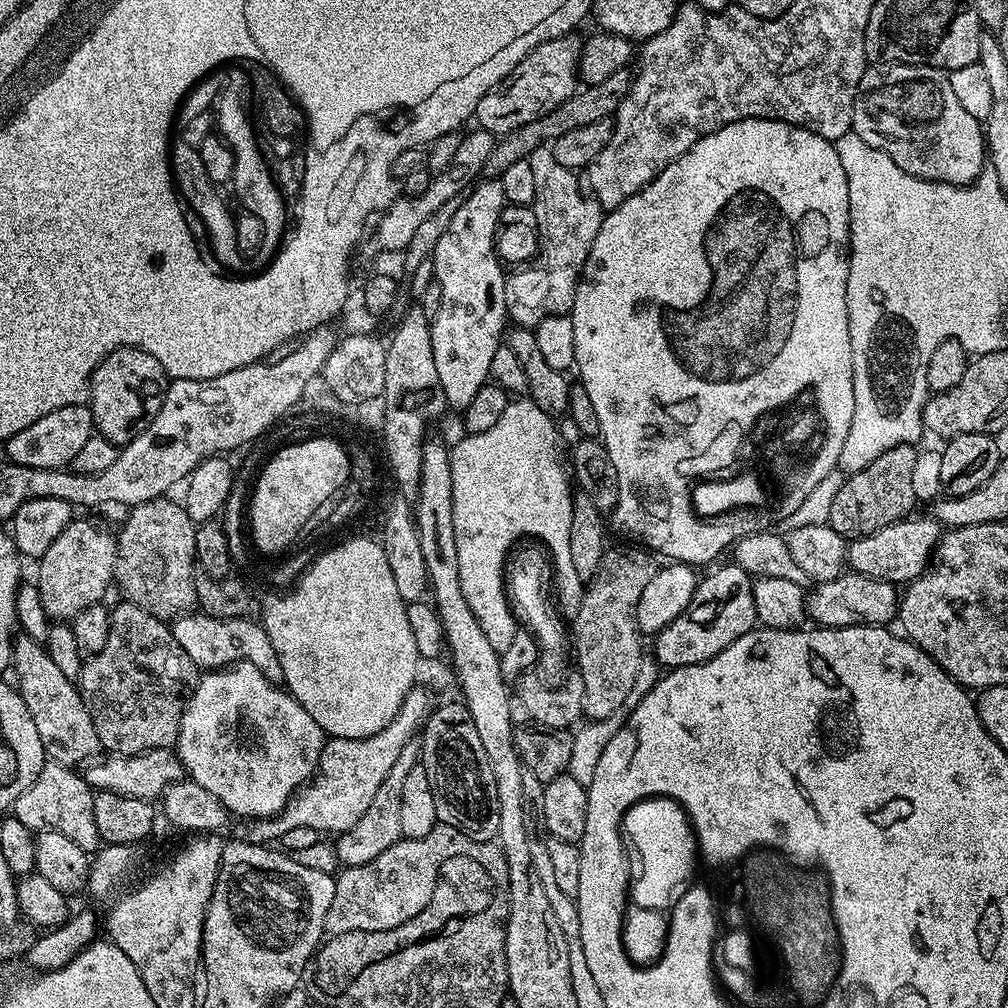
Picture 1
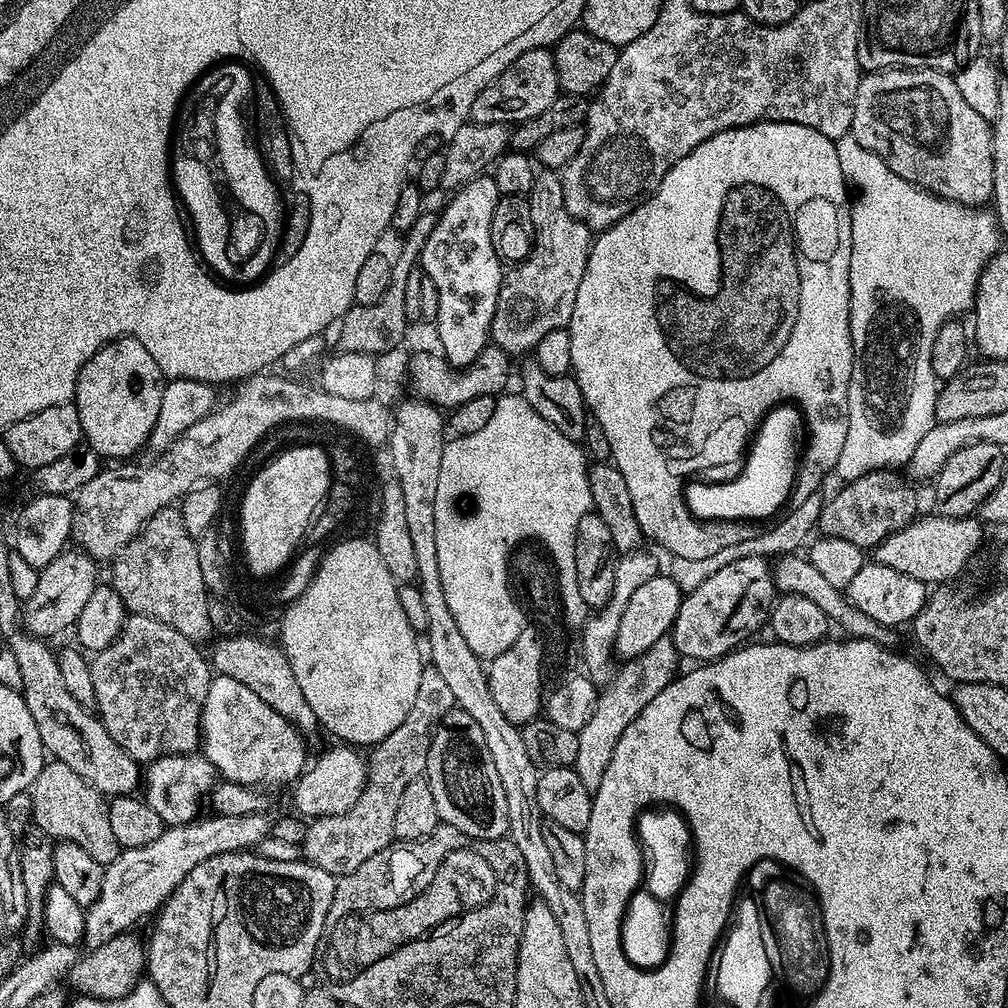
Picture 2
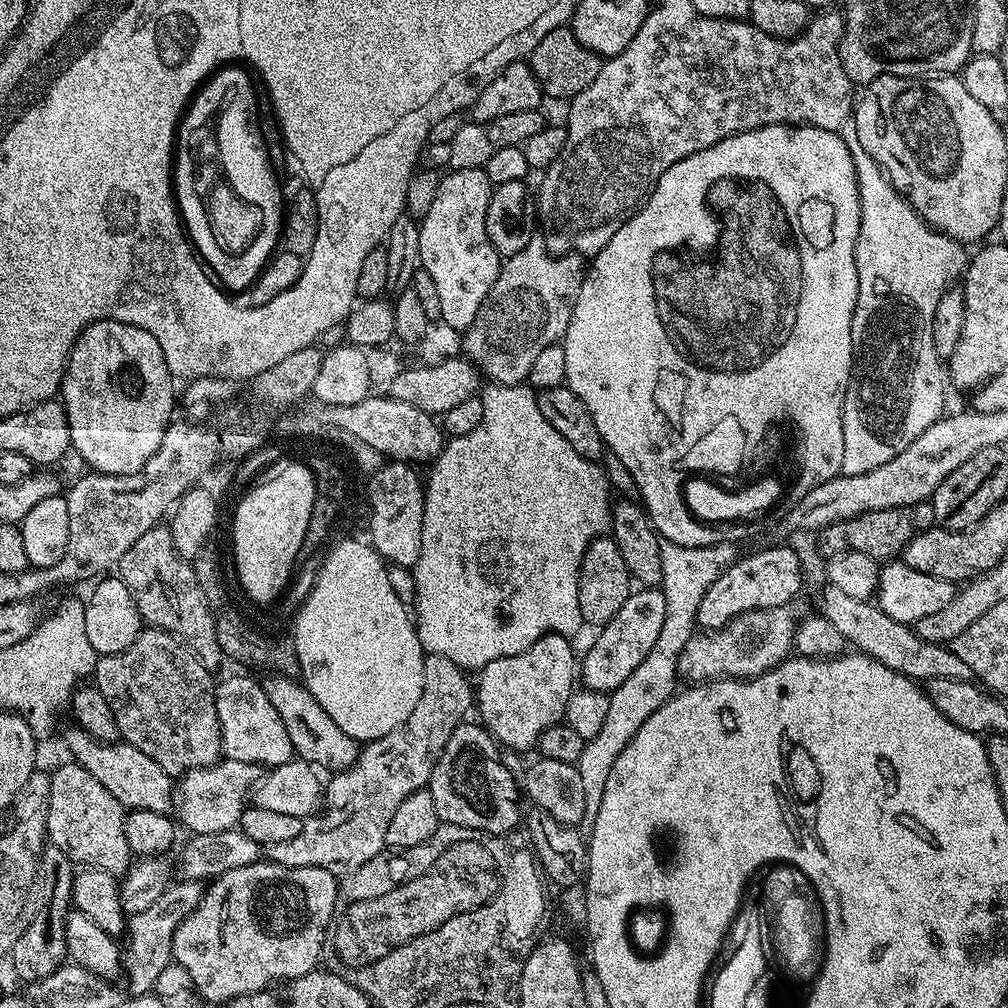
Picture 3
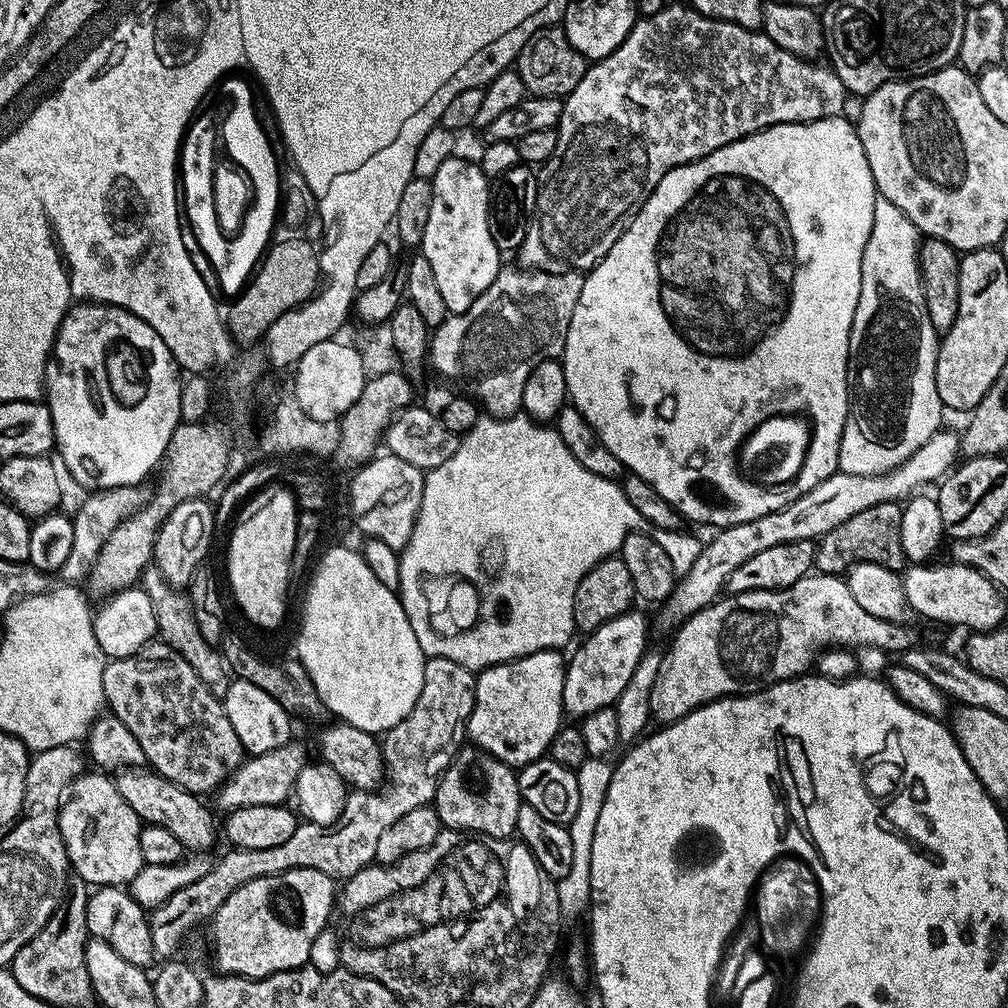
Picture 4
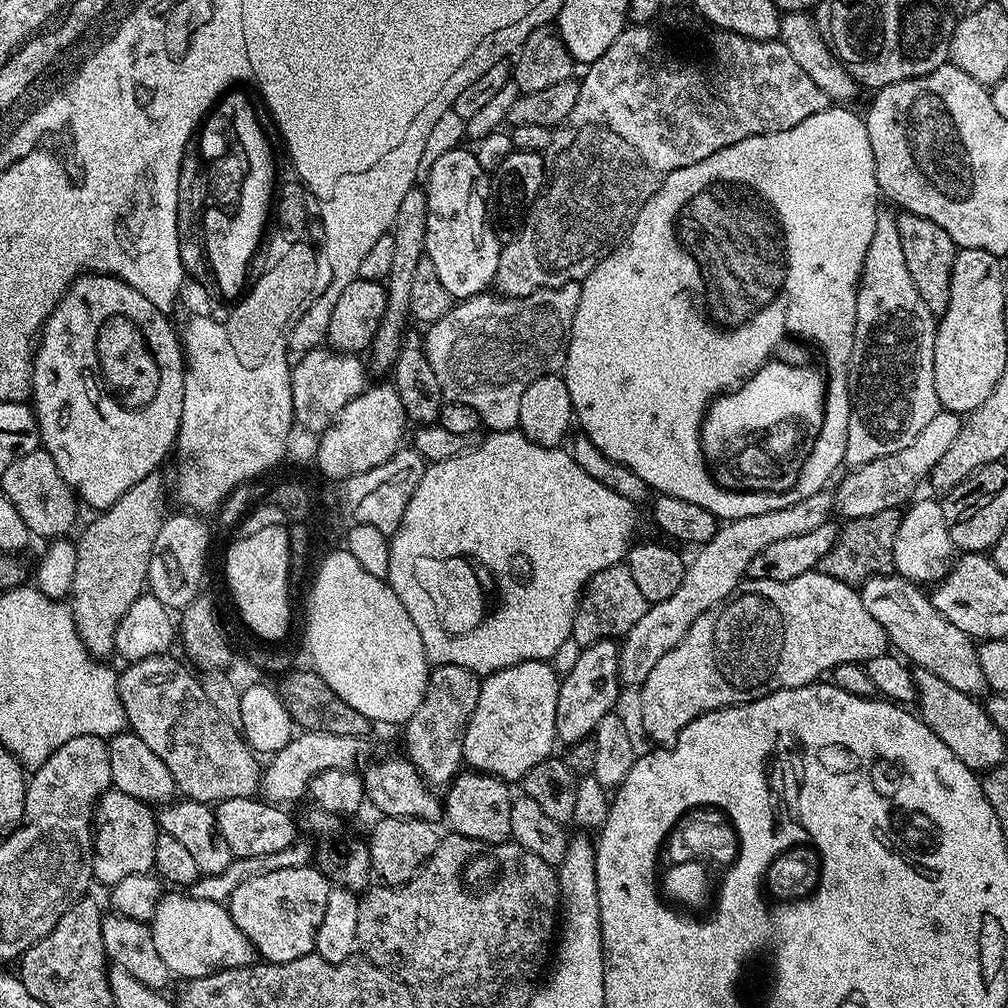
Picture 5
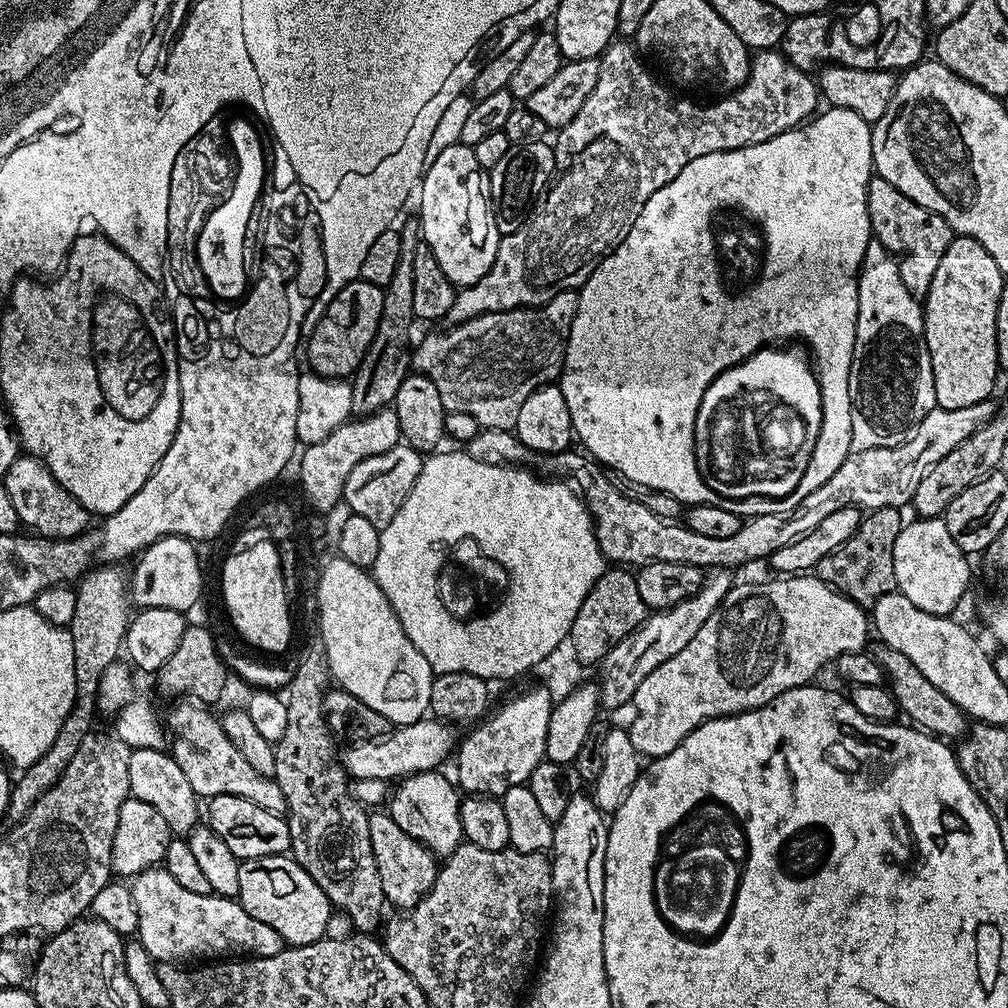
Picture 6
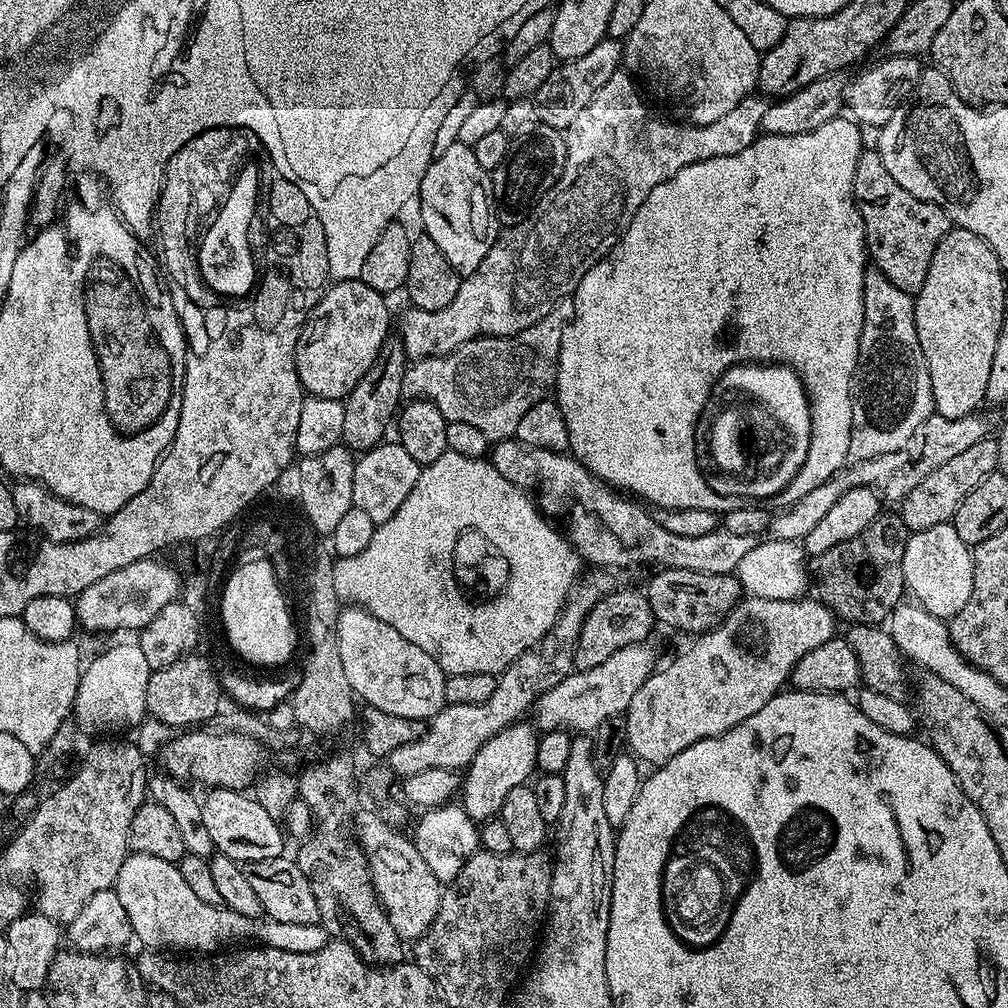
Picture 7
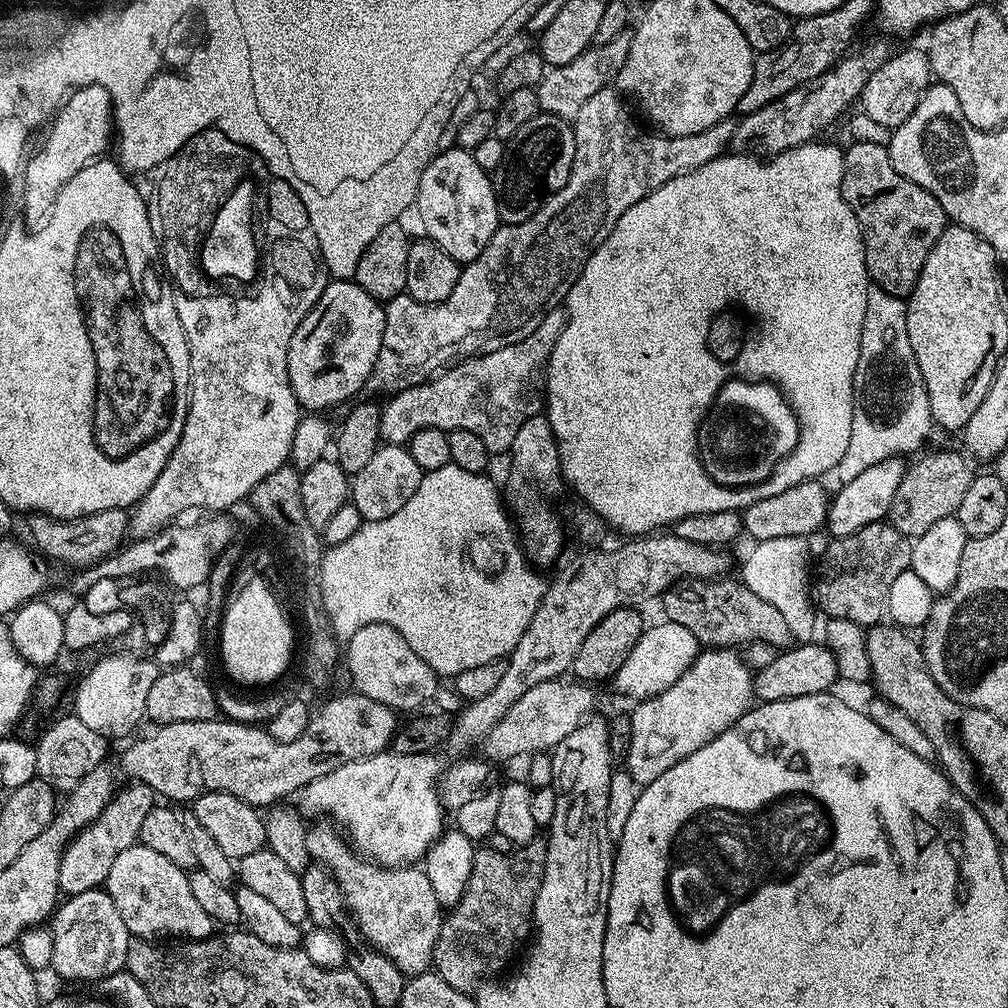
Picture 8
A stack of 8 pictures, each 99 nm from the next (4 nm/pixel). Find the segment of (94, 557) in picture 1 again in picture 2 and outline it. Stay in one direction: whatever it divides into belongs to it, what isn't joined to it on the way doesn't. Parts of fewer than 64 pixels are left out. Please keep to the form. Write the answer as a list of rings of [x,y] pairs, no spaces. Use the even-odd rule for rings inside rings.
[[[65,550],[54,558],[54,562],[40,569],[38,590],[34,590],[34,594],[30,594],[30,598],[22,604],[25,629],[41,638],[56,636],[67,628],[69,631],[75,625],[78,614],[82,614],[82,606],[86,606],[90,594],[94,594],[98,586],[96,567],[97,561],[87,551]]]

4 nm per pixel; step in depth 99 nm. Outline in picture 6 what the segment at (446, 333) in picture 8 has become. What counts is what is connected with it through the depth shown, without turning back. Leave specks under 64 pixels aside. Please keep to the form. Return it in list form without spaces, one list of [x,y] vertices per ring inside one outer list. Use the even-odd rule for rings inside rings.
[[[620,38],[609,44],[603,56],[599,57],[599,62],[598,82],[594,86],[594,91],[590,93],[590,98],[586,98],[586,102],[582,102],[582,110],[578,110],[578,114],[574,114],[574,118],[570,118],[570,122],[565,128],[559,129],[557,136],[560,137],[554,140],[556,150],[554,179],[549,183],[543,197],[536,201],[532,211],[524,217],[523,224],[519,224],[510,234],[501,236],[498,254],[494,254],[494,262],[490,266],[490,270],[486,274],[482,274],[482,278],[478,278],[478,282],[457,291],[454,306],[450,306],[446,317],[449,325],[461,324],[487,312],[505,312],[515,308],[541,308],[543,304],[550,302],[550,298],[554,298],[560,292],[578,290],[584,285],[586,278],[590,278],[593,270],[600,265],[600,261],[624,241],[626,234],[630,234],[630,226],[634,226],[634,218],[638,218],[638,214],[642,214],[642,206],[646,206],[650,194],[654,194],[654,190],[662,190],[662,186],[666,186],[666,182],[674,182],[674,178],[678,178],[678,174],[682,170],[682,166],[686,166],[686,162],[690,162],[694,158],[702,158],[702,154],[718,154],[726,150],[738,150],[742,146],[766,142],[766,138],[774,138],[778,134],[788,132],[791,128],[801,127],[817,111],[817,81],[813,77],[811,80],[808,77],[811,75],[805,69],[796,68],[791,64],[780,50],[757,51],[752,56],[752,69],[748,71],[747,83],[724,94],[728,96],[714,101],[713,104],[695,104],[692,100],[683,100],[682,97],[675,96],[662,81],[656,80],[655,74],[643,64],[645,61],[635,43],[629,42],[627,39]]]

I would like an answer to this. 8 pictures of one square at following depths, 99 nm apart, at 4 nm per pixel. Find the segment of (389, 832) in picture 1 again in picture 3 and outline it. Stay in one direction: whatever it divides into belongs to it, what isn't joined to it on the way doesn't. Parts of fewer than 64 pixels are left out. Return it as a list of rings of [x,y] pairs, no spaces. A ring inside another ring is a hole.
[[[427,653],[424,658],[424,677],[422,678],[422,698],[418,698],[418,706],[410,713],[410,718],[402,722],[402,726],[394,726],[390,734],[377,740],[369,740],[361,747],[360,757],[352,767],[344,772],[335,773],[332,781],[326,784],[326,803],[322,811],[304,820],[302,830],[298,830],[298,838],[290,838],[290,842],[269,844],[266,856],[271,863],[281,864],[287,868],[321,868],[332,876],[343,878],[358,870],[358,866],[366,866],[370,858],[385,851],[386,830],[390,827],[390,818],[394,818],[394,810],[399,804],[406,802],[410,794],[427,789],[428,780],[436,765],[436,759],[442,754],[450,734],[460,724],[465,723],[468,711],[474,708],[474,684],[468,681],[465,669],[460,668],[450,658],[442,658],[442,654]]]

